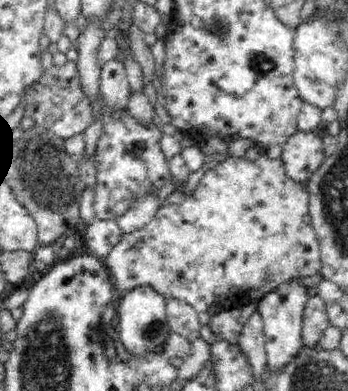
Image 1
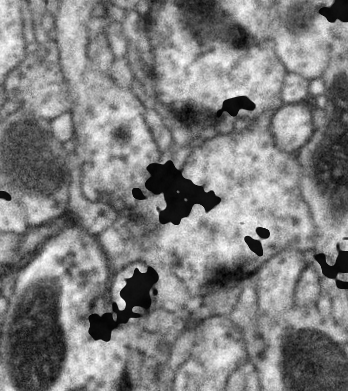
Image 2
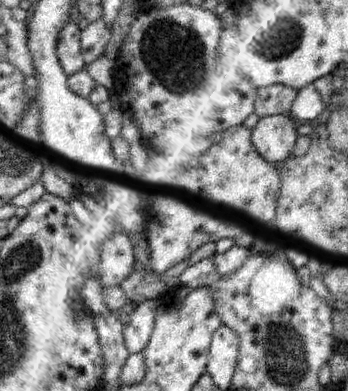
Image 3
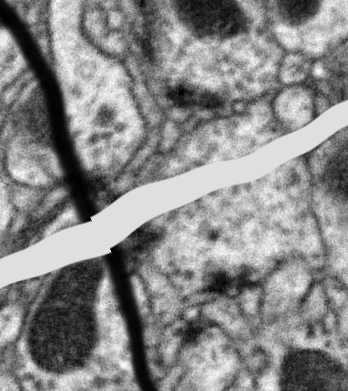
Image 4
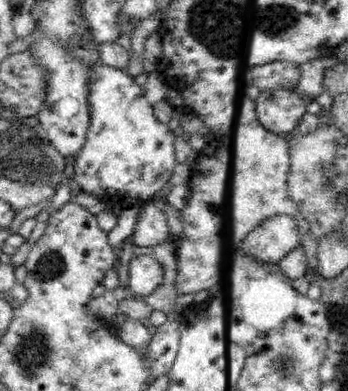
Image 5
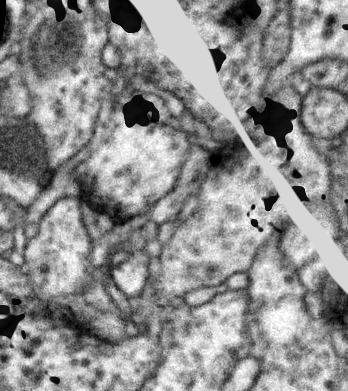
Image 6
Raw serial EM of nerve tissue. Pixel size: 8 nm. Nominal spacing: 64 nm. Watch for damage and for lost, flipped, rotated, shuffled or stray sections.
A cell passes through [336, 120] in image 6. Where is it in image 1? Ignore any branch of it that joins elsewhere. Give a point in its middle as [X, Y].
[303, 157]

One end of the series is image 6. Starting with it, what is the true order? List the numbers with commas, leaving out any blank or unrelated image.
6, 5, 3, 4, 2, 1

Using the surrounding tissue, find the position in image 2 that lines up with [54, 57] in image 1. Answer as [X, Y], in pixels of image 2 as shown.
[39, 38]

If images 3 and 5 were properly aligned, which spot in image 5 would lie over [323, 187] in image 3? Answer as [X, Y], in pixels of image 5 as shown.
[330, 160]

